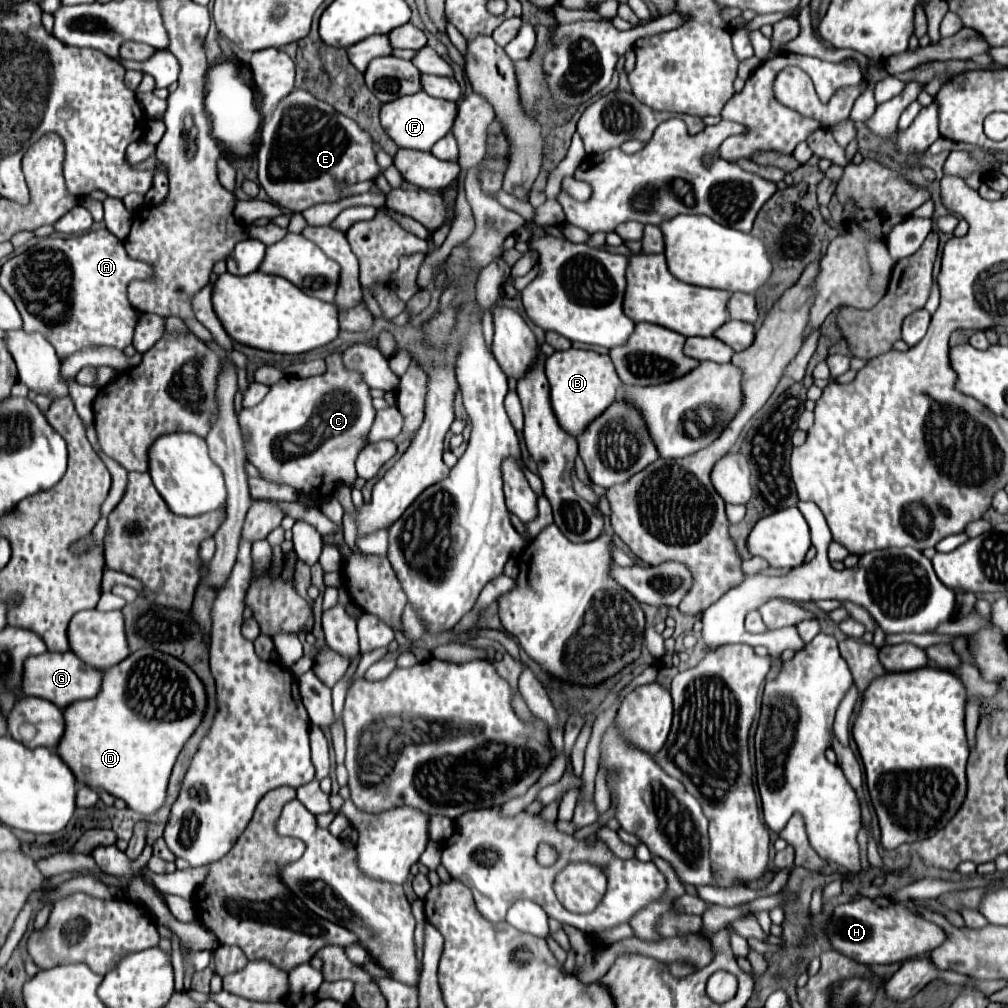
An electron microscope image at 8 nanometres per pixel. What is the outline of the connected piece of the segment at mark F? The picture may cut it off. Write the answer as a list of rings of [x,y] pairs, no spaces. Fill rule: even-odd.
[[[418,92],[410,98],[398,98],[398,102],[384,104],[380,110],[380,122],[386,134],[400,148],[410,148],[420,152],[430,152],[432,146],[452,130],[454,120],[456,120],[456,104],[448,100],[436,100],[426,92]]]

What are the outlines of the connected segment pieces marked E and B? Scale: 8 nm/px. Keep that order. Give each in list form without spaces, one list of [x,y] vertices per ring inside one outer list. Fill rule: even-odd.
[[[294,90],[292,94],[288,94],[274,110],[270,122],[264,122],[262,124],[262,130],[260,130],[260,144],[258,144],[258,180],[260,180],[260,186],[266,190],[266,194],[269,199],[274,203],[278,204],[281,208],[288,209],[292,212],[300,212],[309,208],[310,206],[316,205],[318,203],[330,203],[336,202],[336,182],[348,182],[348,184],[354,184],[354,182],[364,182],[364,180],[374,180],[378,174],[380,174],[380,168],[374,160],[374,142],[370,138],[370,134],[366,134],[354,120],[346,118],[344,114],[336,112],[330,104],[326,102],[320,102],[316,100],[312,94],[308,94],[306,90]]]
[[[570,348],[566,352],[554,352],[546,360],[546,378],[550,382],[550,404],[554,416],[564,432],[578,438],[590,422],[602,416],[602,412],[618,398],[620,378],[614,370],[610,356],[602,356],[594,350],[576,350]]]

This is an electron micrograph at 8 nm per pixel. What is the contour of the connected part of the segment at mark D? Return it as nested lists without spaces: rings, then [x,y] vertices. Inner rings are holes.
[[[146,646],[104,672],[98,696],[64,710],[66,734],[58,754],[80,782],[94,790],[104,788],[150,818],[164,806],[172,766],[204,712],[206,690],[196,672],[180,658]]]

